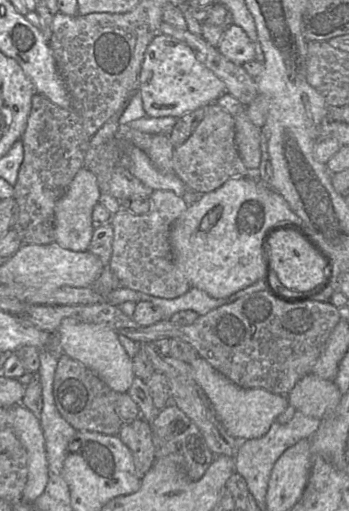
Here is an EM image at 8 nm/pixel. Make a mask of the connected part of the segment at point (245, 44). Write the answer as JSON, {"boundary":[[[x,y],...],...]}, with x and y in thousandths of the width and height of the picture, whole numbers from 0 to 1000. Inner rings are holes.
{"boundary":[[[676,47],[645,57],[622,98],[653,117],[693,127],[731,115],[731,98],[702,61]]]}

